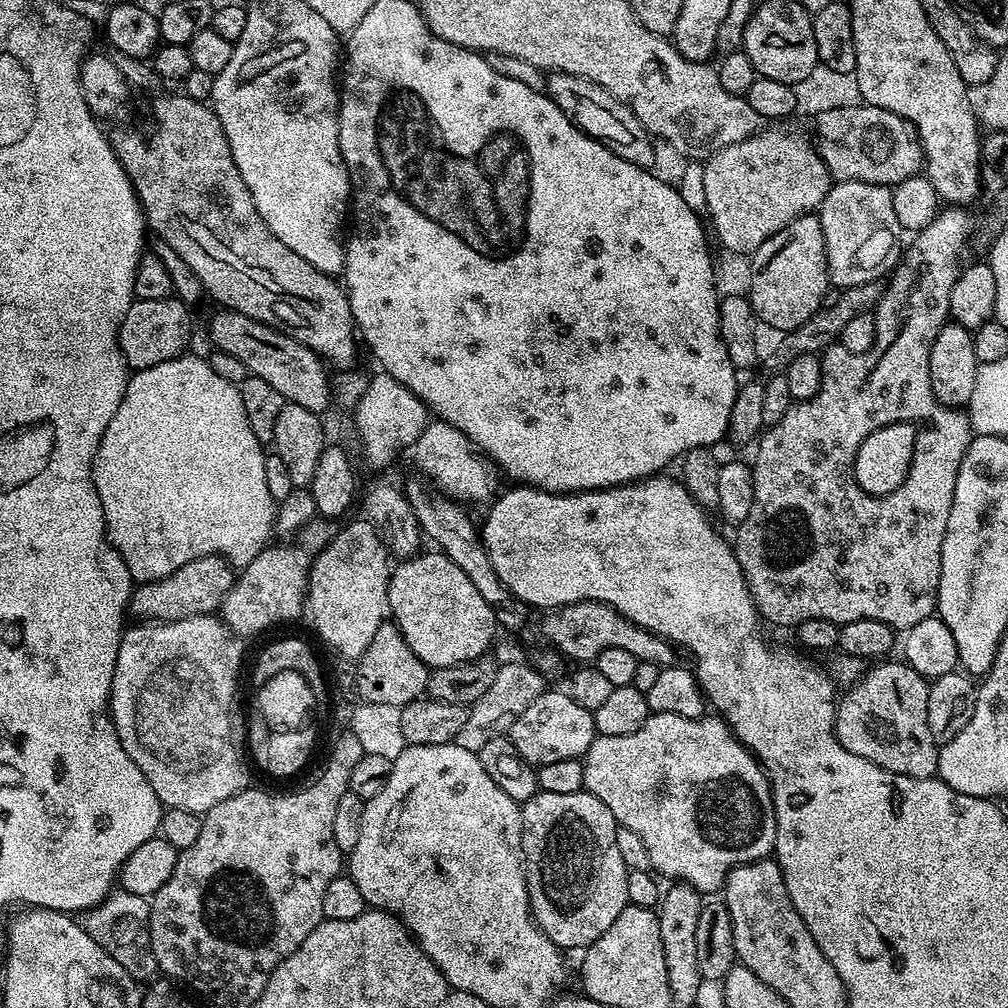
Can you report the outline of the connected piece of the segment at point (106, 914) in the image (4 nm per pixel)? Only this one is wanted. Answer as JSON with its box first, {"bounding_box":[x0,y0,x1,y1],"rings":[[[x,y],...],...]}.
{"bounding_box":[78,890,158,982],"rings":[[[123,890],[109,893],[102,903],[87,909],[78,920],[90,938],[98,943],[104,953],[109,954],[137,982],[153,979],[158,972],[154,958],[153,944],[150,942],[149,916],[152,913],[151,901]]]}

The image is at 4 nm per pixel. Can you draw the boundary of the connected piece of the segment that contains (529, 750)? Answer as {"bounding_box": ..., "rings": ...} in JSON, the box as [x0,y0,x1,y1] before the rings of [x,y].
{"bounding_box":[508,690,595,767],"rings":[[[546,690],[512,723],[508,737],[524,760],[533,766],[542,767],[558,760],[580,758],[595,740],[594,716],[565,691]]]}

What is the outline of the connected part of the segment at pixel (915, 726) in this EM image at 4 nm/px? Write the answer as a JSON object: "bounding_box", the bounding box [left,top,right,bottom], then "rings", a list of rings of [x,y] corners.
{"bounding_box":[834,660,940,779],"rings":[[[886,660],[876,665],[869,673],[861,677],[861,681],[847,689],[839,699],[836,707],[836,722],[834,731],[839,744],[852,754],[891,773],[902,774],[906,777],[933,779],[937,775],[937,758],[940,746],[934,742],[926,717],[927,699],[929,698],[929,681],[918,674],[912,667],[901,661]]]}

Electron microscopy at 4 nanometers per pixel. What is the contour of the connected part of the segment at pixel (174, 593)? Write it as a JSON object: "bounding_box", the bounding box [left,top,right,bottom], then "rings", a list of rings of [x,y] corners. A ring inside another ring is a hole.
{"bounding_box":[131,556,236,622],"rings":[[[223,556],[194,558],[194,562],[186,562],[186,566],[182,566],[166,578],[155,580],[152,584],[133,587],[131,615],[136,615],[135,619],[140,622],[163,622],[213,615],[224,603],[226,594],[236,582],[236,577],[233,565]]]}

